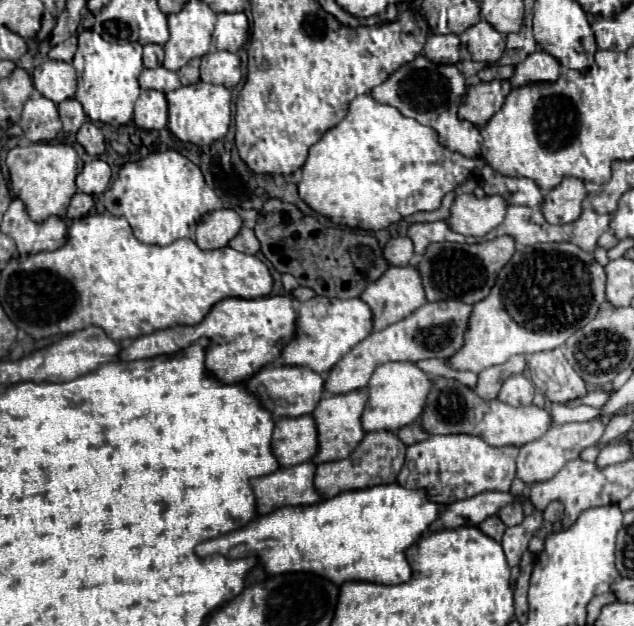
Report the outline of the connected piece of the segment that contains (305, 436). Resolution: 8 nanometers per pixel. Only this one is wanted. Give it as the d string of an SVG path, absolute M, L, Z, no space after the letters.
M298 416L298 418L280 418L276 420L272 434L272 452L280 466L296 466L312 460L318 450L318 436L314 418Z

